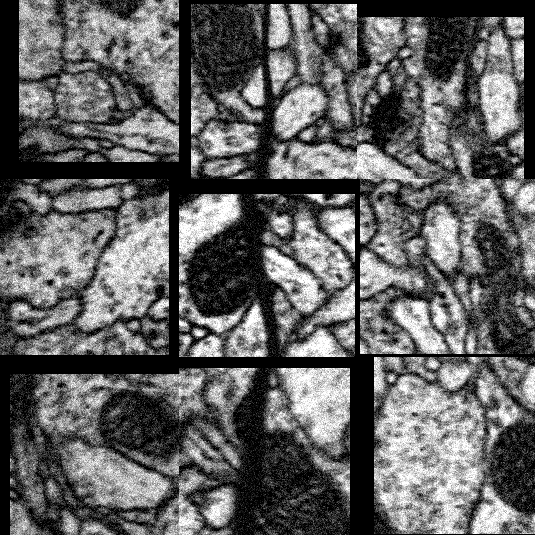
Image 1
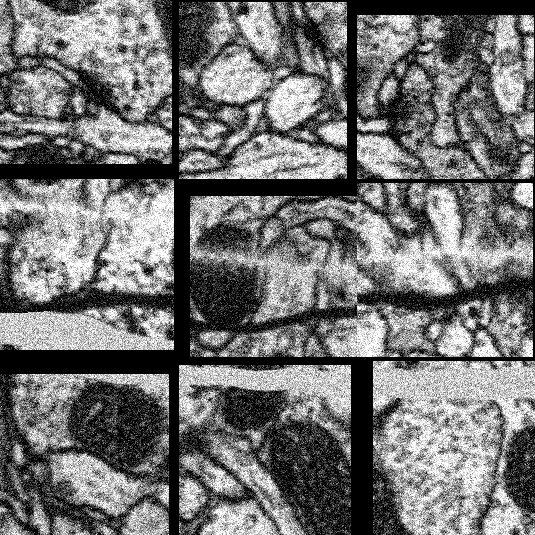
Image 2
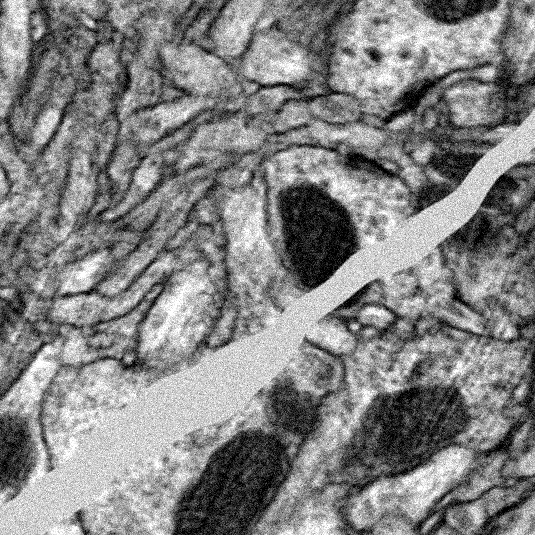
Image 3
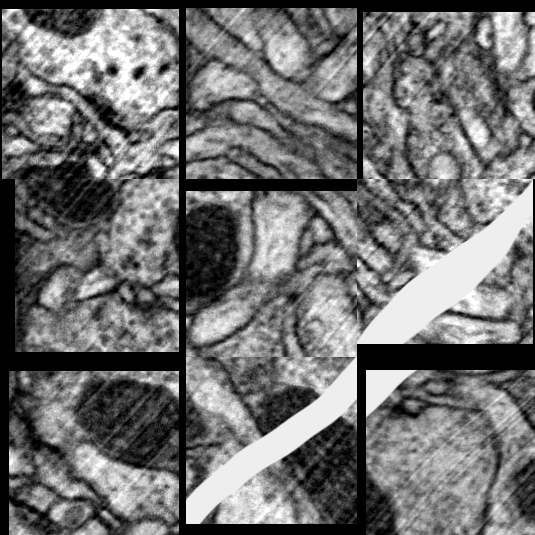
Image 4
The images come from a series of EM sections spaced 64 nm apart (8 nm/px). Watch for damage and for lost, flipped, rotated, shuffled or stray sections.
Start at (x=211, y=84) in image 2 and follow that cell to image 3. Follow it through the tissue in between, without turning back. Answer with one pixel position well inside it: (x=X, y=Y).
(x=271, y=60)

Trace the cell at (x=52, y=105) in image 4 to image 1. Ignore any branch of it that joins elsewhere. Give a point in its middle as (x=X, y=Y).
(x=81, y=97)

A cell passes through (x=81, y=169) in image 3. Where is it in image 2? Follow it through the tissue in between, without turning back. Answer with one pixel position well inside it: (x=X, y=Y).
(x=443, y=211)

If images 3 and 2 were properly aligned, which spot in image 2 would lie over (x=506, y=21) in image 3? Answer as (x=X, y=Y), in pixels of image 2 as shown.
(x=8, y=10)

